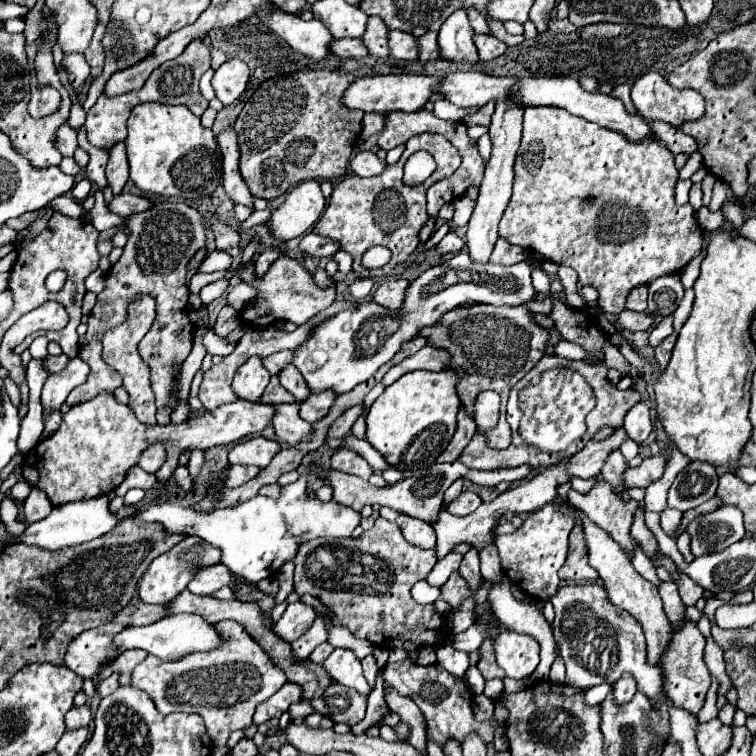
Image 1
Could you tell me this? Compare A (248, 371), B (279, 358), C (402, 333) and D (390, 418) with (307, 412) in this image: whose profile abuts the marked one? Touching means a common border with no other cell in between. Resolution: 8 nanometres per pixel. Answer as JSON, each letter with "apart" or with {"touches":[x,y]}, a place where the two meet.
{"A":"apart","B":"apart","C":{"touches":[324,391]},"D":"apart"}

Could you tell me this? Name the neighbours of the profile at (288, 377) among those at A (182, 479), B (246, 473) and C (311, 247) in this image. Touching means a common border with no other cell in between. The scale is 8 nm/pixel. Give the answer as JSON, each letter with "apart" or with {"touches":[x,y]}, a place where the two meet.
{"A":"apart","B":"apart","C":"apart"}

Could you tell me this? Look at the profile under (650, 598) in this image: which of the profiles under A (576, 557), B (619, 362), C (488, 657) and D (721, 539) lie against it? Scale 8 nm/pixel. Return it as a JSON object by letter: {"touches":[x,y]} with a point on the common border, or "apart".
{"A":{"touches":[587,548]},"B":"apart","C":"apart","D":"apart"}

